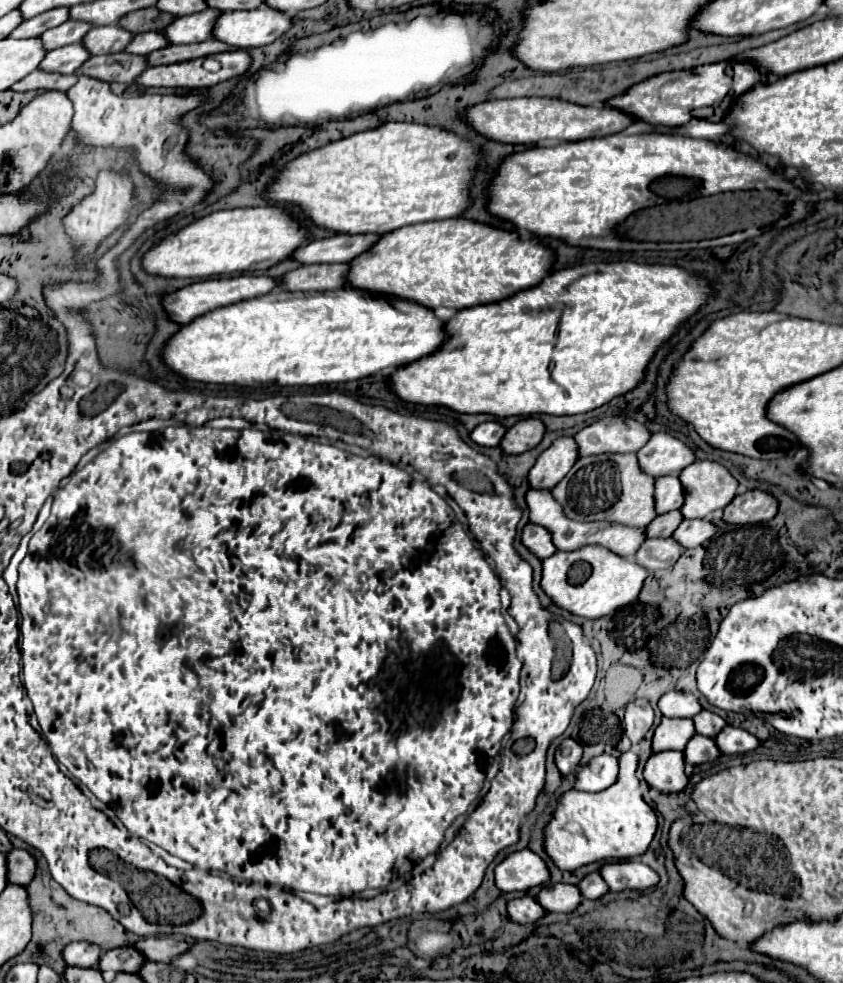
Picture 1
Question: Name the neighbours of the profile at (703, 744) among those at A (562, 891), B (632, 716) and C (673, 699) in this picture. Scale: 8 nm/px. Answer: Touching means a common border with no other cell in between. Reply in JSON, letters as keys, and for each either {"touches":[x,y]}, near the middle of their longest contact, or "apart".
{"A":"apart","B":"apart","C":"apart"}

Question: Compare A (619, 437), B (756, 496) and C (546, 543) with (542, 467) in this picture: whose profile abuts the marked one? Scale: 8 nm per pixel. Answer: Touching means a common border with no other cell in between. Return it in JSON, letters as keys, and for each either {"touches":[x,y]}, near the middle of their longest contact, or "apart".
{"A":{"touches":[577,446]},"B":"apart","C":"apart"}

